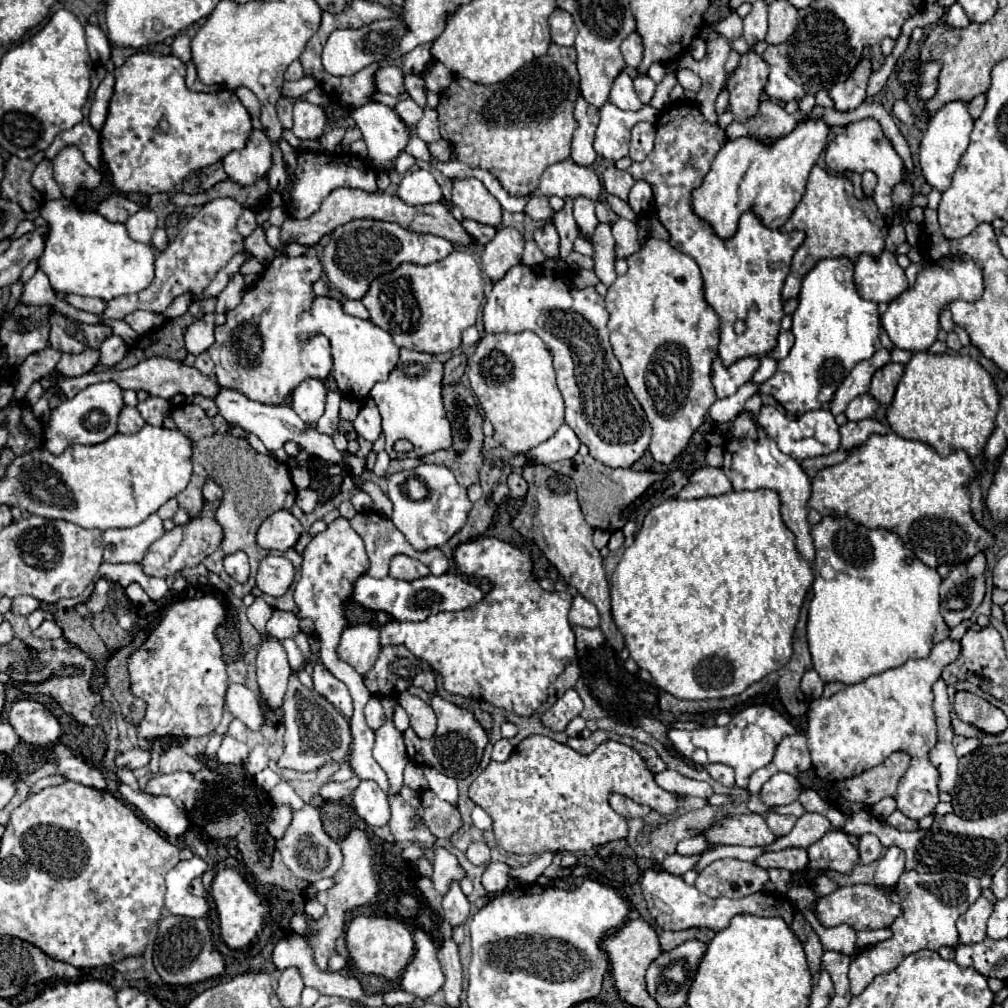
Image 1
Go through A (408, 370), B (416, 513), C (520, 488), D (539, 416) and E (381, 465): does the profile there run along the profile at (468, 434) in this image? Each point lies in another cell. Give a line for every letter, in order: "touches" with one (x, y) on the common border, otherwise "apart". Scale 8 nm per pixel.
A: touches (441, 449)
B: touches (438, 465)
C: apart
D: touches (476, 401)
E: touches (388, 467)

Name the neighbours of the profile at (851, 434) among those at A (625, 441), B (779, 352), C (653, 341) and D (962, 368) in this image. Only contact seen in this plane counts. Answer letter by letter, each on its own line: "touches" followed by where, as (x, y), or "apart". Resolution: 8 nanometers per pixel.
A: apart
B: apart
C: apart
D: touches (889, 425)

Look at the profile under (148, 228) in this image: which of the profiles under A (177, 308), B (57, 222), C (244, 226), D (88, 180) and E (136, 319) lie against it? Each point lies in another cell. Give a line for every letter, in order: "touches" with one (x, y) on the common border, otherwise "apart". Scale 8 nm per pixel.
A: apart
B: touches (132, 238)
C: apart
D: apart
E: apart

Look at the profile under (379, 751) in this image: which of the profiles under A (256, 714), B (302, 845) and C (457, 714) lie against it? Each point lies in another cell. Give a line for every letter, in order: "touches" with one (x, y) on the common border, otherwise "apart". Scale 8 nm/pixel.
A: apart
B: apart
C: touches (408, 752)

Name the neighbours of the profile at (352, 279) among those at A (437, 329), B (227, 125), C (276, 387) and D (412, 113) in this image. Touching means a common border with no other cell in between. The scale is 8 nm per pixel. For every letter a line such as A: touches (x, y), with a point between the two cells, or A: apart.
A: touches (403, 263)
B: apart
C: touches (322, 265)
D: apart

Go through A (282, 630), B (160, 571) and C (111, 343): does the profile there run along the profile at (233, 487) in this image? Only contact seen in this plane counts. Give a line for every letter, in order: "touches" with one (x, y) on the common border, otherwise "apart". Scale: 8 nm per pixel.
A: touches (286, 611)
B: touches (214, 512)
C: apart

